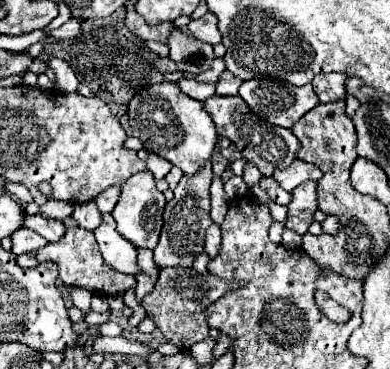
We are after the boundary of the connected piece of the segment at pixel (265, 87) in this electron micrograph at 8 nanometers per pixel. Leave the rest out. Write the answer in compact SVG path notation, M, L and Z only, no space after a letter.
M251 79L245 81L239 87L239 97L247 103L247 107L259 115L261 119L269 121L271 125L279 125L279 127L293 127L293 123L297 119L301 119L307 111L311 111L319 101L317 95L313 93L313 87L307 83L303 87L291 85L287 81L277 81L277 79Z

